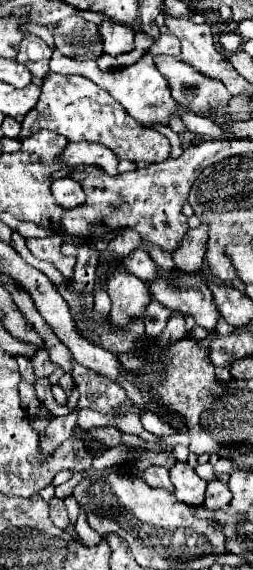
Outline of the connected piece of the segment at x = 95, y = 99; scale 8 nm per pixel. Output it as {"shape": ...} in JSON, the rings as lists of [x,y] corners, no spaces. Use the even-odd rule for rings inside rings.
{"shape":[[[49,74],[41,90],[43,92],[37,106],[25,116],[21,124],[21,134],[19,134],[21,140],[45,128],[65,136],[69,142],[87,140],[87,142],[103,144],[109,150],[113,150],[121,160],[163,162],[169,158],[169,150],[171,150],[169,140],[161,132],[145,128],[139,122],[133,122],[133,118],[125,114],[125,108],[107,90],[101,90],[89,78]]]}

